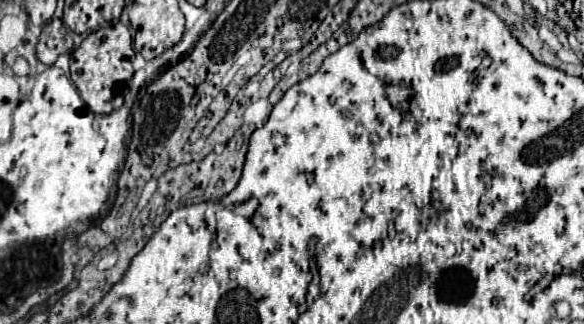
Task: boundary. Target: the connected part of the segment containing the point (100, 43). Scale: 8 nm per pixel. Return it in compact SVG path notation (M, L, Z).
M110 23L108 27L102 27L98 31L90 33L80 43L80 47L72 49L72 53L70 53L72 81L78 87L82 99L88 103L88 107L94 113L108 115L124 103L128 83L134 73L132 61L134 61L132 37L124 23Z

